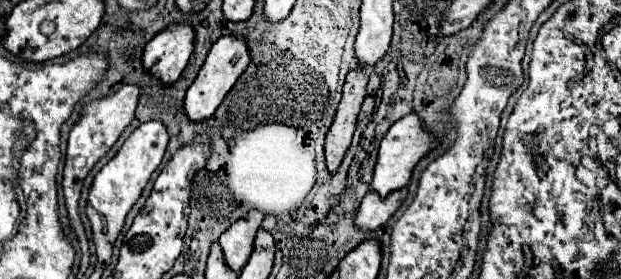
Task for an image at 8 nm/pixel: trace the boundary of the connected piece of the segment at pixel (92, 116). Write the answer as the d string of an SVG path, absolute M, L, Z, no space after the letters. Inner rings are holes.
M134 84L122 86L118 92L112 92L108 98L94 100L90 104L86 104L80 120L74 124L74 128L70 132L62 186L64 186L68 216L72 220L74 232L78 234L78 240L80 240L80 246L82 246L82 254L90 254L90 250L88 250L88 238L84 234L84 226L82 226L82 220L80 220L80 214L78 214L78 200L80 200L80 192L82 192L82 186L84 186L84 178L94 168L94 164L102 156L106 156L106 152L116 144L116 140L126 130L126 126L130 126L130 122L134 120L138 98L140 98L140 88L138 86L134 86Z

